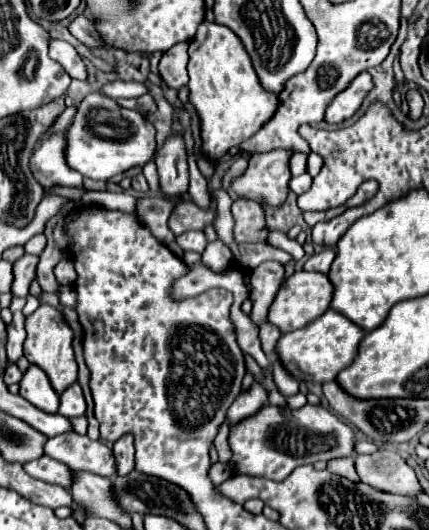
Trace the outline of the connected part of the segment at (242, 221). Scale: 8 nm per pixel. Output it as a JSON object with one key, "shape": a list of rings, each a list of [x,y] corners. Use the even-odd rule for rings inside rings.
{"shape":[[[237,199],[231,205],[231,215],[235,219],[233,233],[236,243],[257,243],[267,239],[267,221],[259,203]]]}

